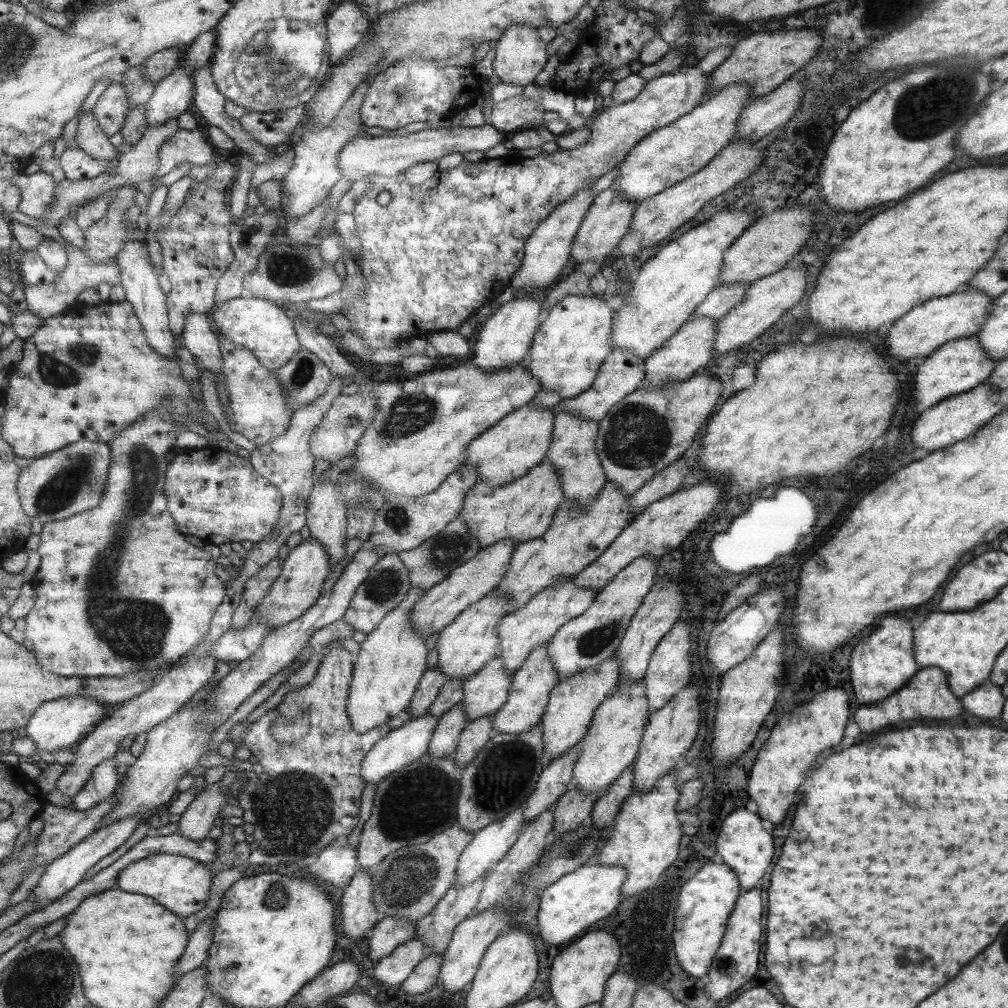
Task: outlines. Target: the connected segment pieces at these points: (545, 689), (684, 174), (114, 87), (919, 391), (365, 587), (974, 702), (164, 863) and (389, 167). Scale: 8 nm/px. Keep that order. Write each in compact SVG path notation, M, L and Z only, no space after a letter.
M550 641L542 646L536 646L536 649L532 650L531 656L514 673L508 701L504 703L502 709L494 714L492 728L495 733L518 734L518 732L526 732L542 721L544 709L547 708L548 701L551 700L551 691L560 682L559 675L556 674L556 666L554 666L552 658L548 656L548 646L550 646Z
M731 85L710 95L692 113L679 121L660 128L644 138L618 166L614 186L618 192L634 203L642 203L646 198L656 196L663 190L696 174L728 145L732 144L736 133L738 117L744 107L752 101L747 85Z
M115 79L93 108L95 116L109 136L122 132L127 122L127 114L131 110L129 96L124 86Z
M968 336L968 338L956 338L941 346L932 355L927 357L924 364L918 366L918 374L914 378L914 412L922 414L924 410L932 408L956 394L962 394L975 389L988 380L992 371L996 368L996 360L984 355L983 348L978 342L978 336Z
M397 554L382 556L372 566L368 578L356 590L345 615L345 624L348 624L354 630L370 634L406 598L410 588L409 571L404 567L404 562Z
M990 680L985 681L979 688L980 690L974 689L972 694L968 693L964 696L964 700L962 700L964 710L972 716L978 716L978 718L1000 719L1005 704L1002 689Z
M158 853L130 863L122 871L118 883L118 888L134 894L148 895L183 918L204 909L211 896L214 874L208 865L186 855Z
M487 124L478 128L428 129L408 134L408 136L394 136L394 138L387 135L376 137L361 135L352 138L344 146L340 157L338 157L338 168L342 172L342 177L352 180L353 183L369 175L393 177L398 173L406 172L406 169L414 164L440 160L443 156L451 153L460 153L461 155L466 152L485 153L503 143L504 139L505 134L502 131Z

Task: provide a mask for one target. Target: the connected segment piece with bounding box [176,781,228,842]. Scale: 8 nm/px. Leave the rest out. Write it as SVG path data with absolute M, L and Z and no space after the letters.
M220 781L209 784L199 792L186 811L181 814L177 834L188 840L200 842L209 837L216 818L228 803L228 796L221 790Z

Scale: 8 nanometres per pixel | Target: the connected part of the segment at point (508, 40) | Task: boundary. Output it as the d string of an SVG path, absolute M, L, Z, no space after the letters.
M512 24L498 38L493 70L502 83L526 87L534 83L546 62L546 42L540 40L536 28Z

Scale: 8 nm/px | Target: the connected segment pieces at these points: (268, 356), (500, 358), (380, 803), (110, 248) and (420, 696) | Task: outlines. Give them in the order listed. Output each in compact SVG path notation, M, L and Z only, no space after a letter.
M245 294L220 303L211 313L214 331L230 340L232 345L250 350L267 370L286 365L302 349L302 344L298 344L299 338L296 338L292 320L284 316L278 304L272 304L272 301L258 300Z
M533 294L521 299L512 299L496 308L490 316L478 327L478 338L473 345L471 362L484 372L500 372L506 366L524 362L531 351L536 331L541 326L538 316L543 303L533 297Z
M426 753L384 778L376 788L371 815L360 834L357 846L360 869L369 870L395 850L424 844L456 824L461 774L453 756L434 758Z
M130 184L119 189L118 198L112 203L108 215L84 232L87 239L84 252L94 262L104 262L124 252L123 217L129 208L134 206L134 196L137 190L138 188Z
M437 665L432 669L426 670L411 700L410 714L412 714L412 717L409 717L409 720L416 720L416 718L422 718L422 716L429 714L428 708L438 697L439 691L444 684L444 674L440 672L440 668Z

